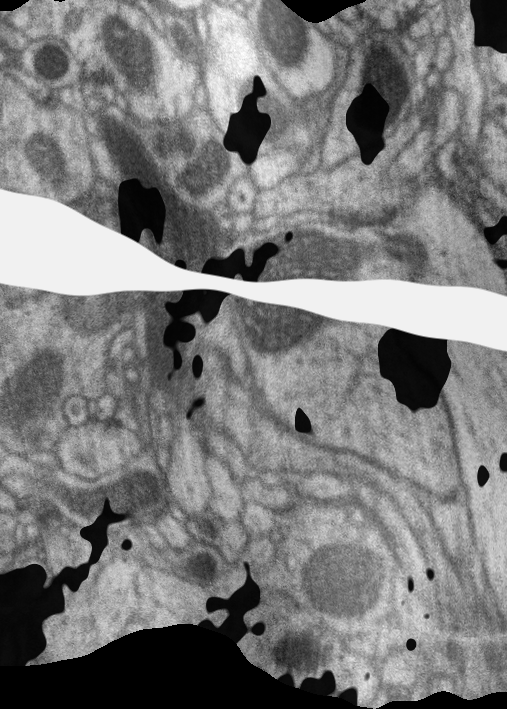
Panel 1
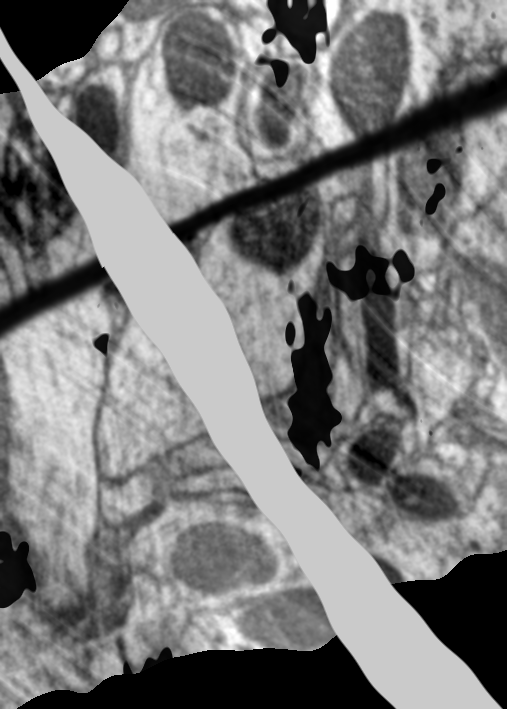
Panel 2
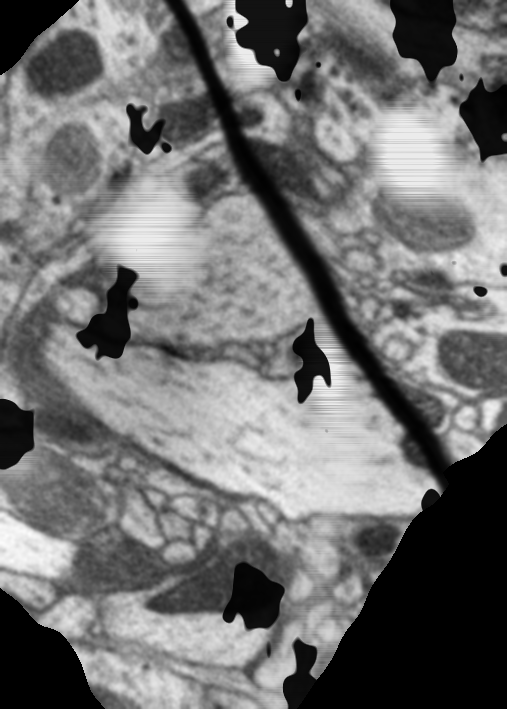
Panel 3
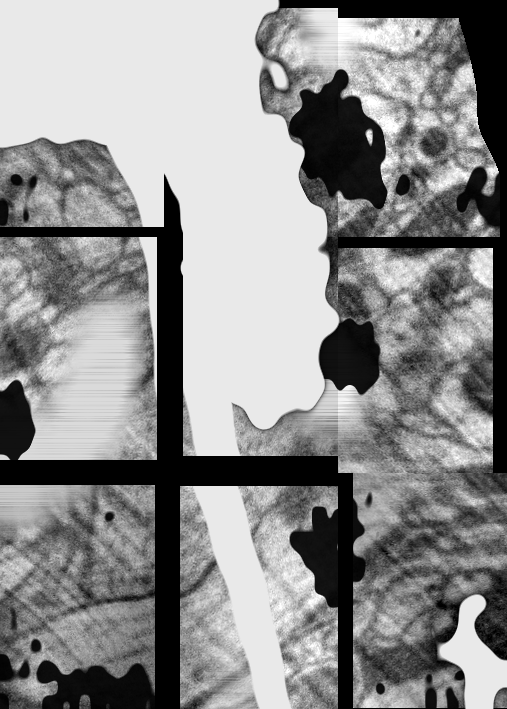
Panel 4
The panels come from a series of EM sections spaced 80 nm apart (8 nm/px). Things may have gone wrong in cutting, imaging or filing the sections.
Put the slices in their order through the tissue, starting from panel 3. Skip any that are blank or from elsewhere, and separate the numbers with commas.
3, 2, 4, 1

